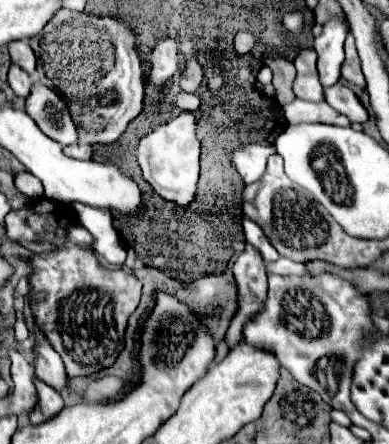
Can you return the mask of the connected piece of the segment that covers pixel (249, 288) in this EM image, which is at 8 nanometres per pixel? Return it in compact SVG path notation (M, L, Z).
M246 245L246 251L234 263L234 277L238 285L240 309L226 333L226 343L230 349L242 341L244 321L250 321L250 317L254 317L262 309L260 305L266 297L266 263L250 245Z

